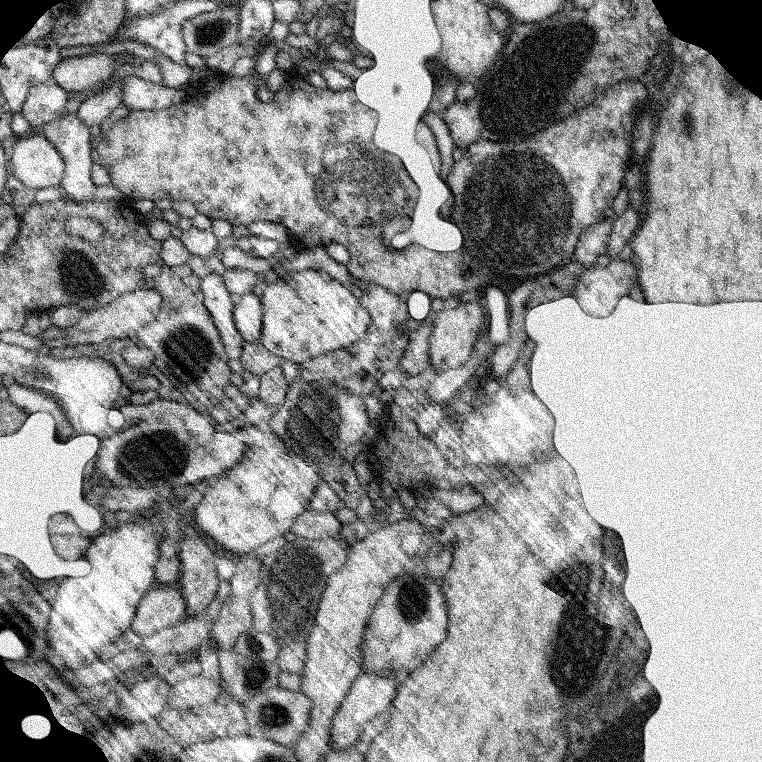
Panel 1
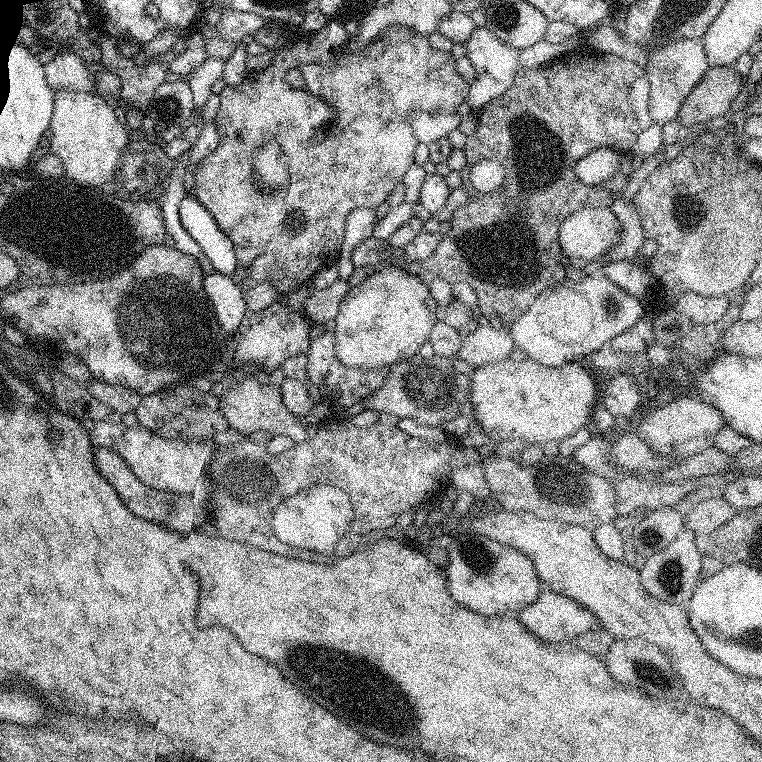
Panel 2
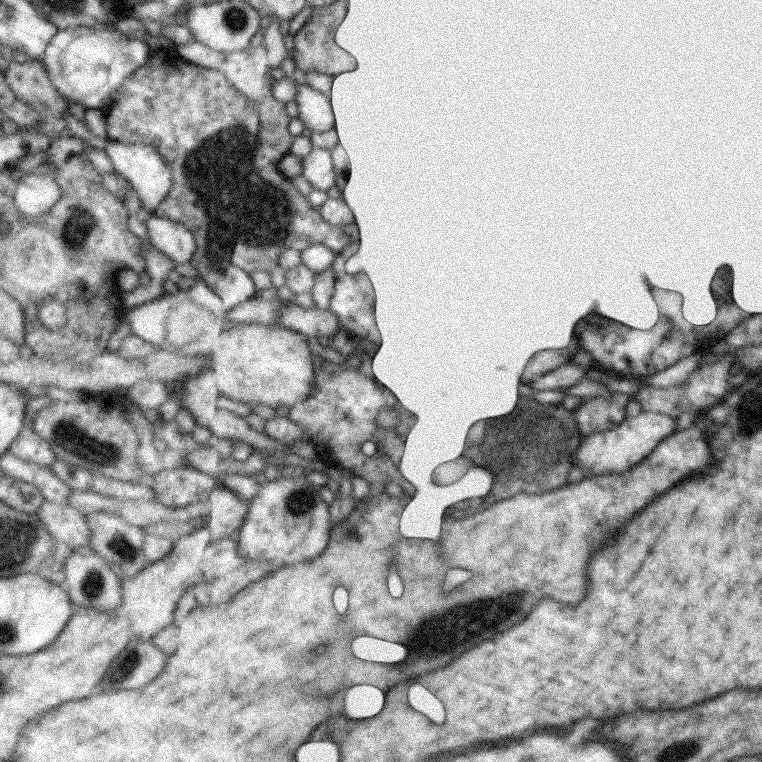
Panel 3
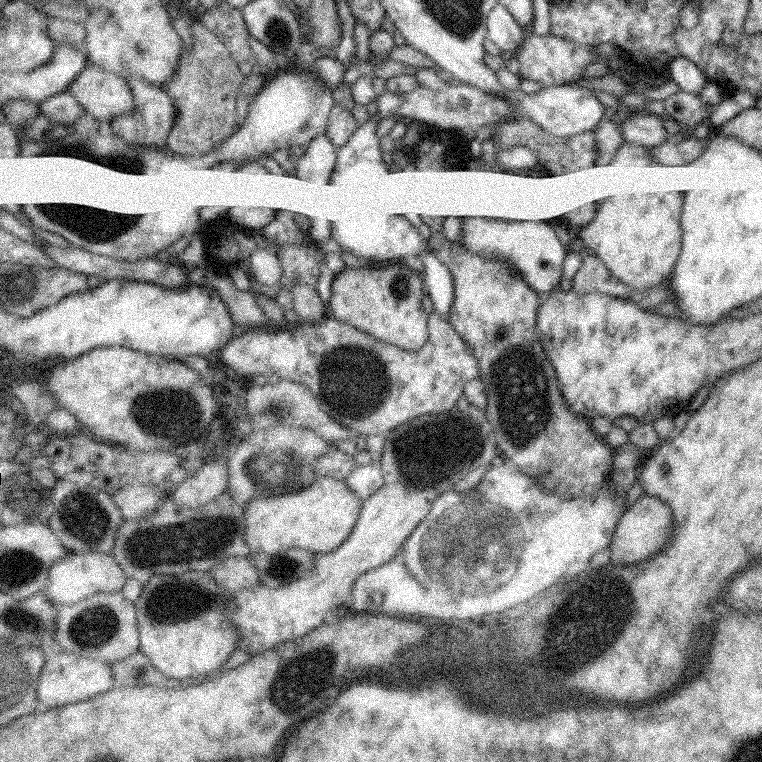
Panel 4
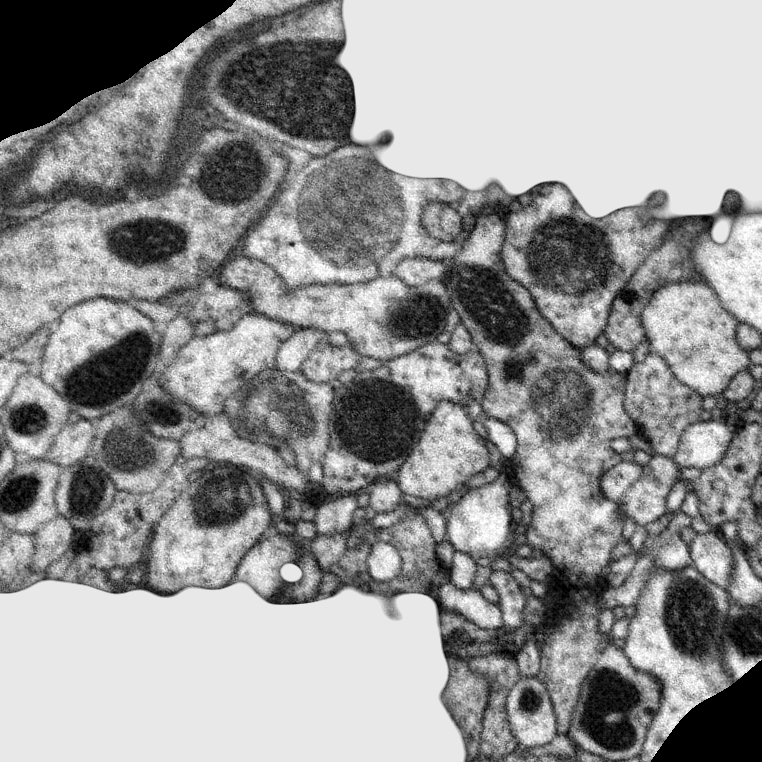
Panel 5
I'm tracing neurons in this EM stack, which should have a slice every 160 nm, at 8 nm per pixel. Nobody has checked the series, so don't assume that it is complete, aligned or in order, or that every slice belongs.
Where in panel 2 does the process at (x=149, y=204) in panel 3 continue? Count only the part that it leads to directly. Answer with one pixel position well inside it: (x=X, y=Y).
(x=594, y=169)

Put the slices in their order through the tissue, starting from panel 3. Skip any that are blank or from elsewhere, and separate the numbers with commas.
3, 2, 1, 5, 4

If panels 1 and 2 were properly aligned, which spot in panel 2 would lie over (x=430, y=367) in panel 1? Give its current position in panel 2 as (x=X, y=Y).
(x=322, y=427)

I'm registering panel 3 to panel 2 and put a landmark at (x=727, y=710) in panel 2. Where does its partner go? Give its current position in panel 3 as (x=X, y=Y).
(x=28, y=715)

